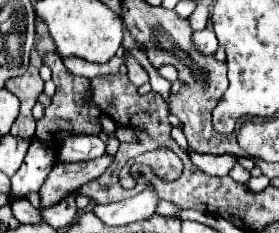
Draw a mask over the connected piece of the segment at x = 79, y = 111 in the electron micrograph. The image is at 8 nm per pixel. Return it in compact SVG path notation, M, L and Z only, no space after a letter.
M47 53L43 57L43 63L47 67L51 67L53 71L53 83L57 85L57 91L53 95L51 107L45 109L45 115L37 121L37 133L35 139L39 141L55 141L59 135L63 133L87 133L87 135L99 135L101 133L101 123L99 123L99 111L95 107L89 107L83 103L83 91L87 91L89 87L89 79L85 77L77 77L71 71L65 69L63 61L59 59L59 55L55 53Z

